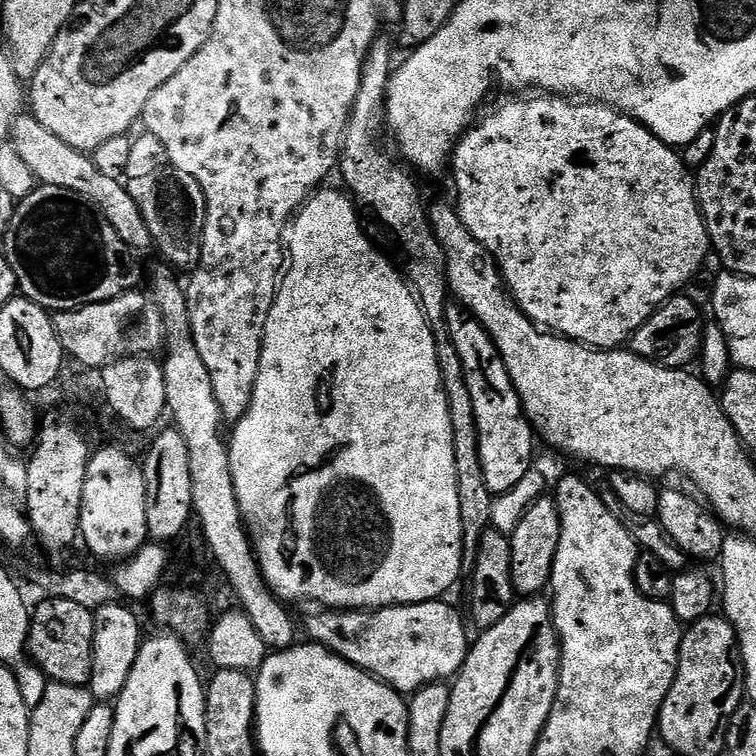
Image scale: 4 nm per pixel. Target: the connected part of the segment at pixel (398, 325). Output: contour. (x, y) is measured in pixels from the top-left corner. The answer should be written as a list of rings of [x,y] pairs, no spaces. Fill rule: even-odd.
[[[327,188],[313,192],[304,203],[304,207],[292,217],[289,223],[286,233],[286,271],[279,281],[276,301],[270,310],[270,318],[266,318],[262,358],[258,366],[258,378],[254,386],[254,394],[247,414],[235,425],[236,433],[233,436],[231,433],[230,436],[228,453],[232,467],[234,494],[240,507],[240,519],[243,520],[244,526],[248,530],[248,538],[252,541],[252,550],[255,553],[257,564],[260,565],[260,573],[264,576],[264,582],[268,585],[268,591],[281,602],[313,600],[314,603],[320,604],[316,606],[324,610],[375,610],[377,608],[390,608],[394,604],[421,604],[427,600],[438,600],[447,597],[447,592],[455,586],[456,579],[460,576],[460,568],[462,569],[464,564],[464,527],[458,506],[458,474],[454,470],[454,430],[450,430],[450,410],[446,402],[446,394],[442,390],[442,374],[438,370],[438,354],[434,346],[434,334],[430,330],[424,311],[420,309],[420,301],[417,300],[405,273],[401,269],[399,272],[368,241],[368,236],[364,233],[363,226],[360,225],[360,216],[356,213],[357,205],[354,203],[353,197],[347,191],[335,192],[334,189]]]

